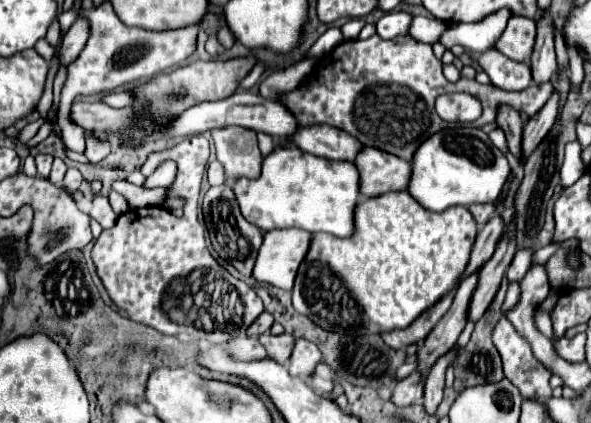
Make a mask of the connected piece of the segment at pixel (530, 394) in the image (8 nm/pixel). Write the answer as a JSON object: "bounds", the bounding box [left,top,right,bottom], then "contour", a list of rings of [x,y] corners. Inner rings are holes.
{"bounds":[492,318,552,401],"contour":[[[506,318],[494,328],[492,340],[502,356],[506,378],[524,398],[545,401],[552,397],[552,388],[548,384],[552,374],[534,358],[528,342],[516,334]]]}

